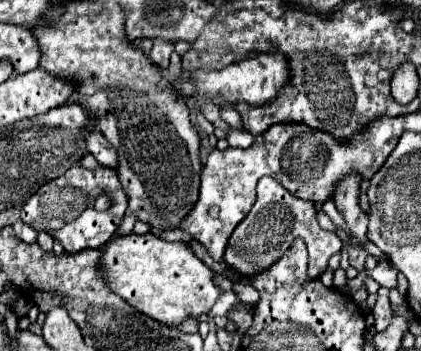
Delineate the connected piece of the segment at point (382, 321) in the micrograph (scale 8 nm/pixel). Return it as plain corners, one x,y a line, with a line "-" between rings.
380,287
378,291
378,301
372,309
374,315
374,327
376,331
384,331
384,327
388,327
388,323
392,321
392,309
390,309
390,301
388,301
388,289

